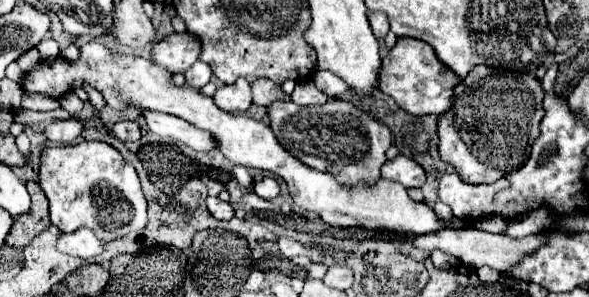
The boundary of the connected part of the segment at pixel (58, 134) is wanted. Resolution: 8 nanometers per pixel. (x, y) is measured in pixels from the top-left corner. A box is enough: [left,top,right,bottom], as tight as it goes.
[46,117,84,143]

